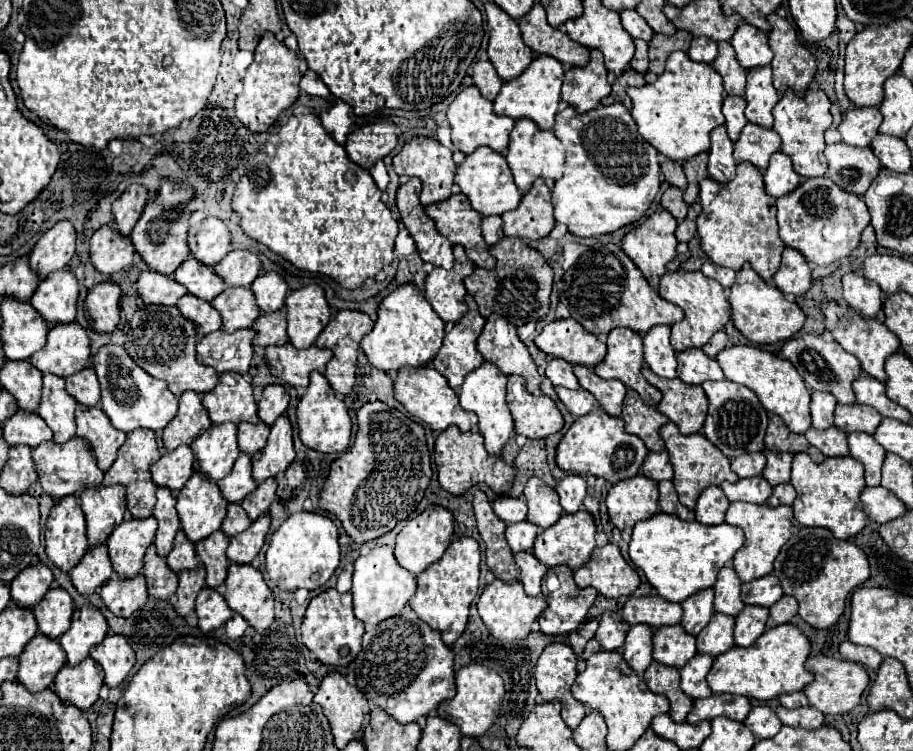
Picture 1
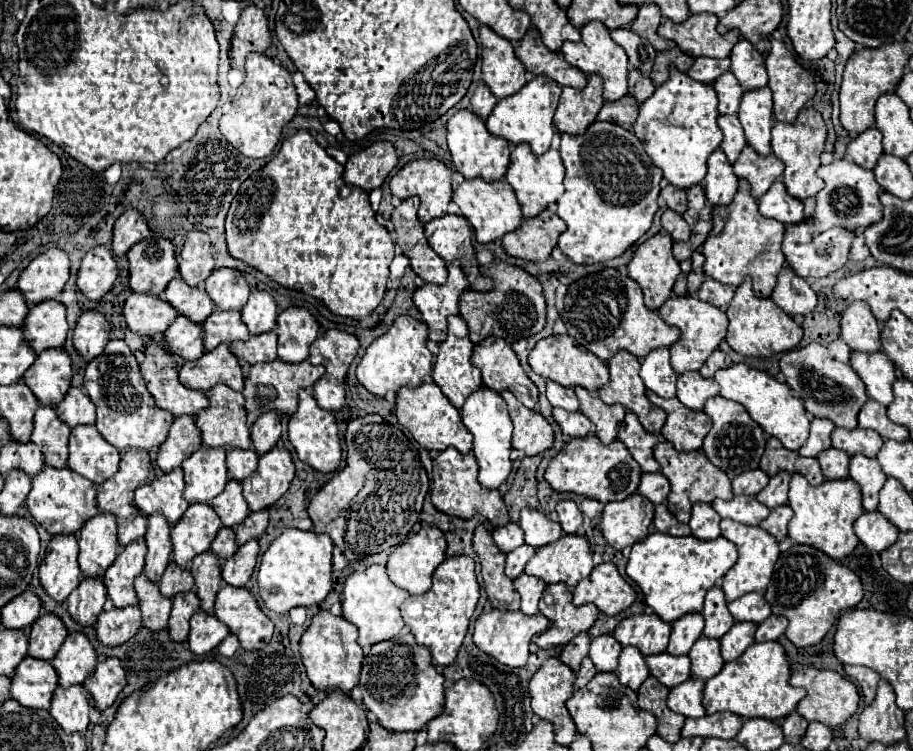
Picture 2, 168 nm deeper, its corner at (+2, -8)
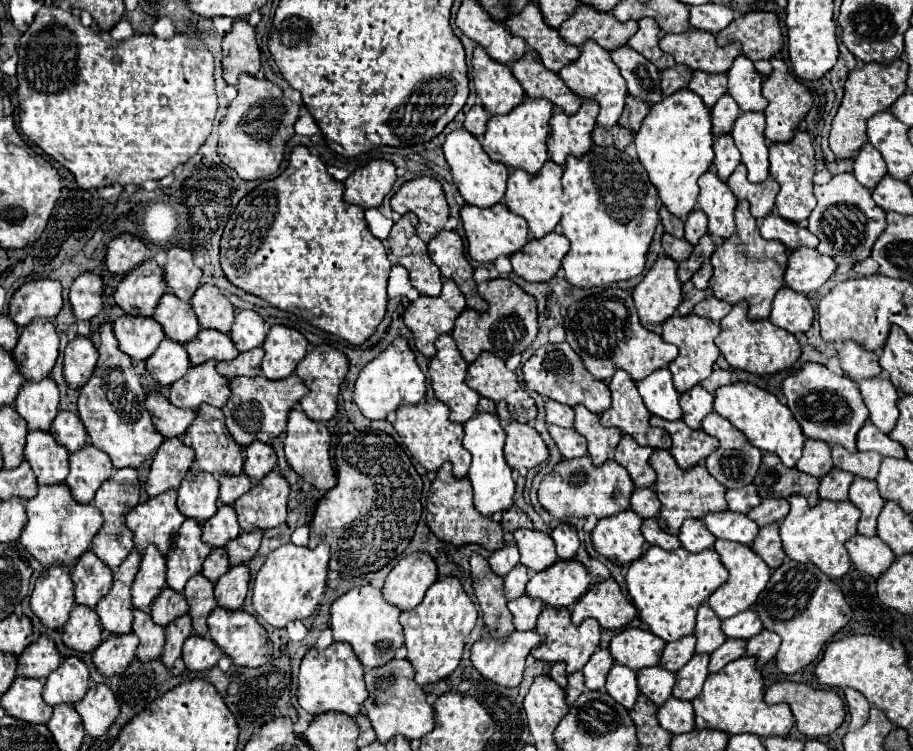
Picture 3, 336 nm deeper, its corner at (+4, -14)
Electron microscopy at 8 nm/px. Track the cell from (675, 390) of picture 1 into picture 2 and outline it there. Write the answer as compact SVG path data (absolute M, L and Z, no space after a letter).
M648 392L648 400L662 408L668 414L668 420L662 428L662 436L672 442L672 446L680 452L700 450L706 434L710 432L710 418L704 412L694 412L682 406L678 398L666 400Z

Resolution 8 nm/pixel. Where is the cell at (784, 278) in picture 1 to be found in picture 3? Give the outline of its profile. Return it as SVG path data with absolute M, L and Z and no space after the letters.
M782 286L772 302L770 322L792 334L806 332L814 322L814 308L808 296L794 292L788 286Z

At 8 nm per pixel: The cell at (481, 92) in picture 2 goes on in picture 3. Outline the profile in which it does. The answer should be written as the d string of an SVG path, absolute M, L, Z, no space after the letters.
M474 104L468 114L466 114L466 120L464 120L464 128L468 132L472 132L474 136L482 136L486 132L486 122L490 118L490 112L484 110L480 104Z

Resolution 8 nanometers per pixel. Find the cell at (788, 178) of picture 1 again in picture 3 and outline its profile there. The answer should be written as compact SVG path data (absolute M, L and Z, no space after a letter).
M770 212L762 222L760 222L760 234L766 240L780 240L782 244L786 244L790 250L798 248L798 246L810 246L816 248L818 246L818 238L814 234L808 232L808 228L796 224L796 222L788 222L786 218L778 216L776 212Z

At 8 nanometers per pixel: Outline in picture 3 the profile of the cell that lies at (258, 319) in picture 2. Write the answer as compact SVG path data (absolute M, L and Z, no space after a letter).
M240 310L230 330L230 338L240 352L246 352L246 350L260 346L266 338L266 332L268 332L268 326L258 312Z

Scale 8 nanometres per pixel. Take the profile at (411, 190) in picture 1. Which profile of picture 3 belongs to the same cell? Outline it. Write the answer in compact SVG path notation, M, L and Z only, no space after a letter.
M408 212L394 226L388 236L388 248L410 272L410 284L426 296L438 296L442 290L440 268L430 260L426 244L416 234L418 216Z

